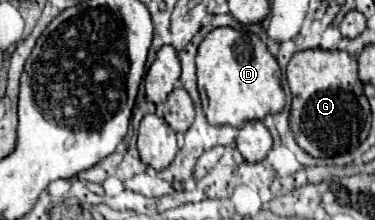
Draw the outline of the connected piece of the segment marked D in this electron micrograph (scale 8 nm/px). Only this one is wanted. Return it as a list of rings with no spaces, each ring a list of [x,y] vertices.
[[[229,26],[211,30],[197,52],[197,84],[209,124],[229,124],[241,128],[249,120],[263,120],[267,114],[283,110],[285,92],[277,60],[267,52],[265,42],[251,32]]]

